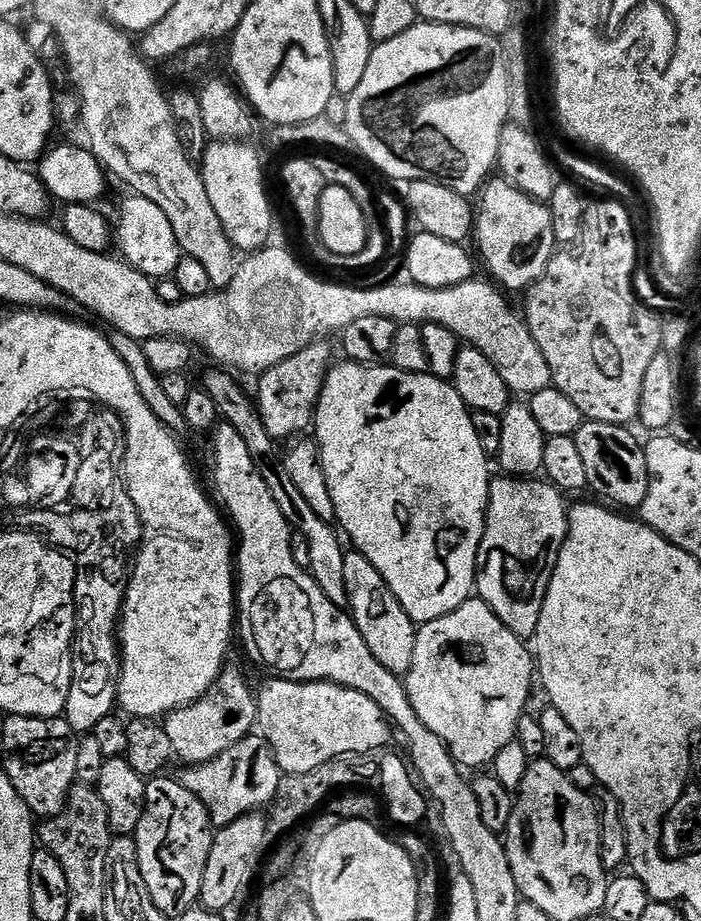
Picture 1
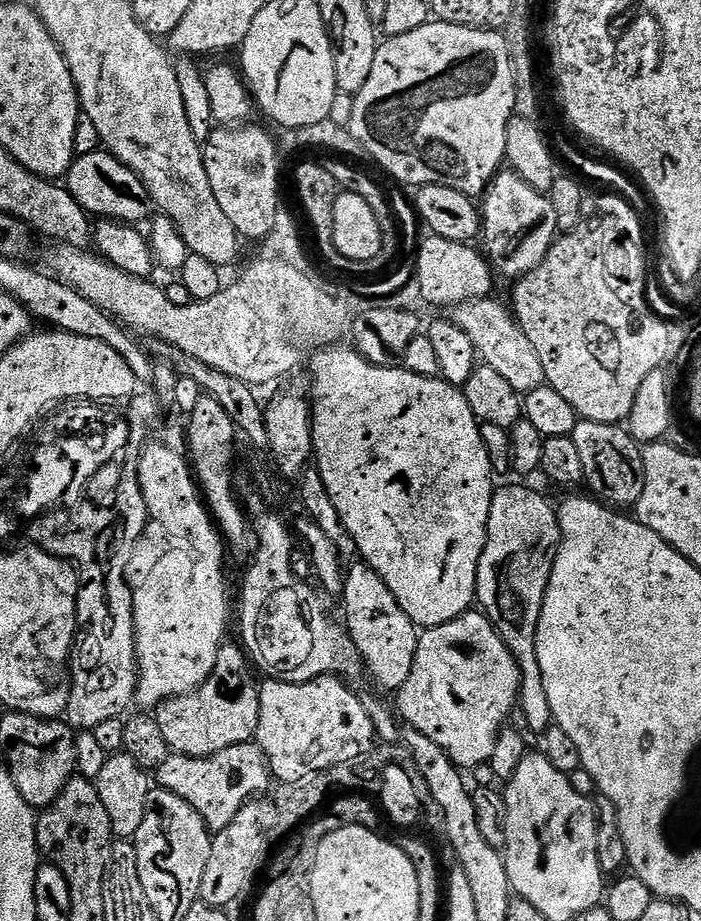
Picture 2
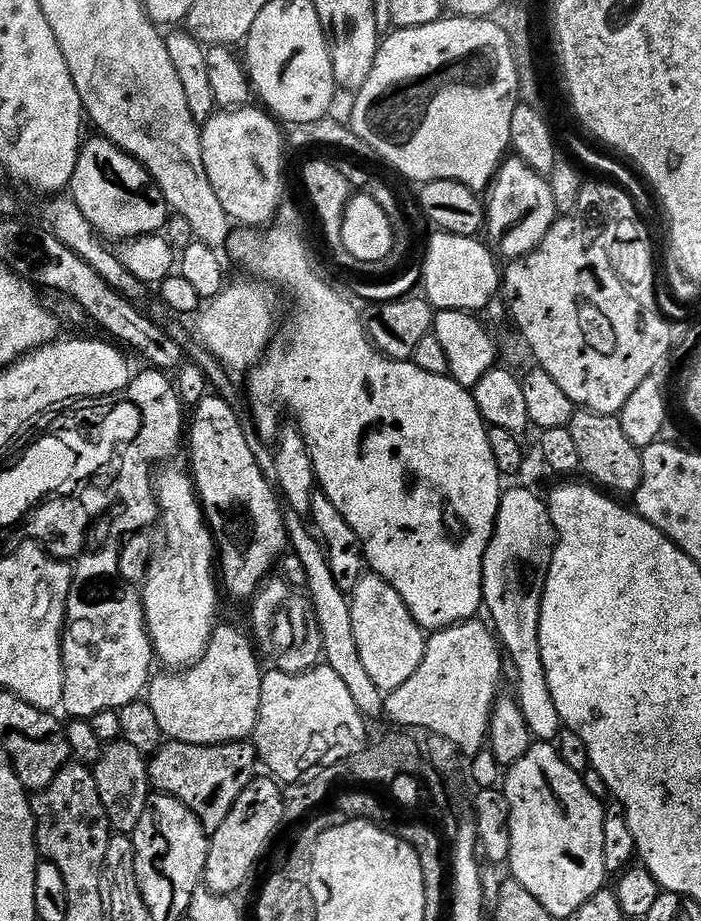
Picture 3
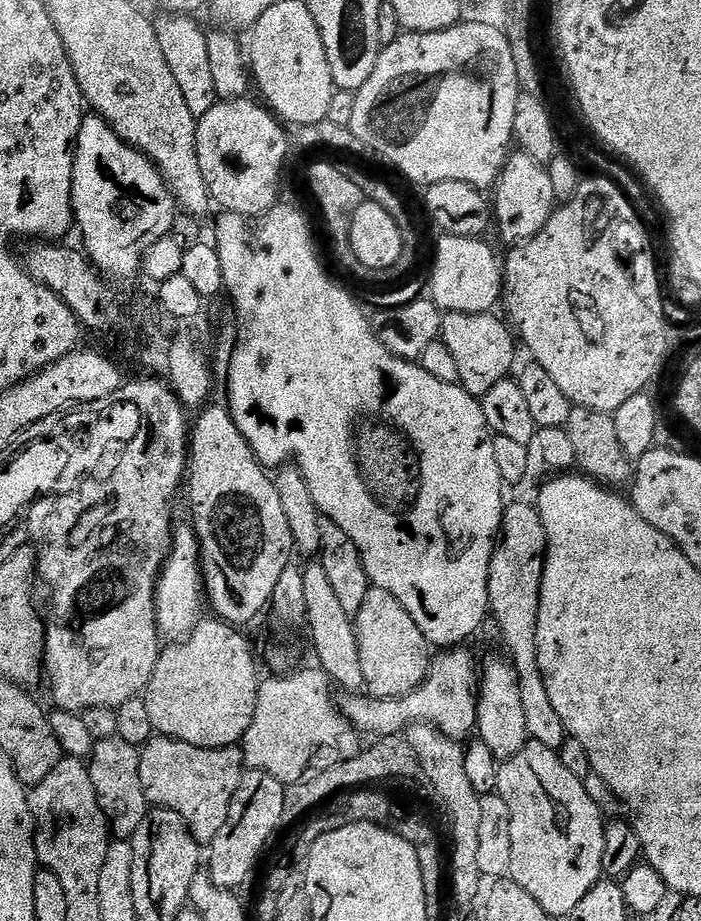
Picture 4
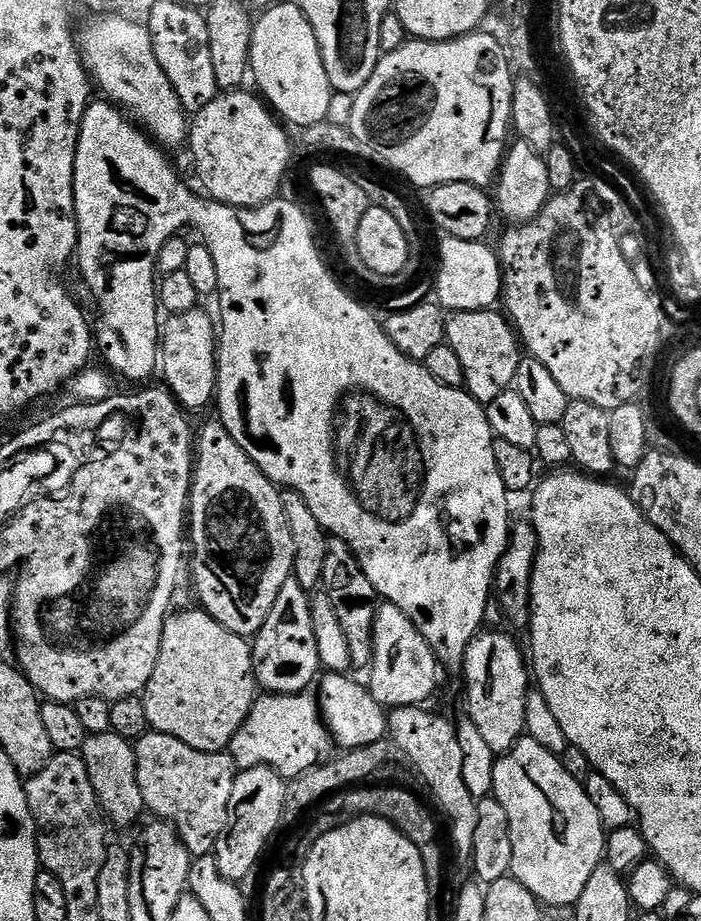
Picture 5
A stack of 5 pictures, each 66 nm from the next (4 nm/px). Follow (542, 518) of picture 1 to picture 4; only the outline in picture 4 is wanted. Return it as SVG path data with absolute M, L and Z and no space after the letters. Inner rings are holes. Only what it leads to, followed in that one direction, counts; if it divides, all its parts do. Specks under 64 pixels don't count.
M509 503L504 509L499 540L490 562L488 607L490 615L497 620L502 630L503 647L506 652L508 650L511 666L518 674L518 690L522 694L522 711L526 714L529 737L537 744L559 750L564 744L566 733L562 718L558 718L558 713L550 703L550 694L546 694L546 682L540 673L536 649L540 583L547 552L546 530L542 526L539 511L533 505L531 508L528 504Z

